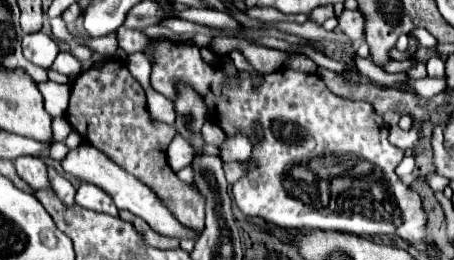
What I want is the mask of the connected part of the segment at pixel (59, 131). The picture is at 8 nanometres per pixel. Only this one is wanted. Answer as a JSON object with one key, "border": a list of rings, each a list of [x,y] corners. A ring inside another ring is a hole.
{"border":[[[54,117],[54,121],[52,121],[52,133],[54,133],[54,141],[64,141],[66,135],[70,133],[70,127],[66,125],[66,119]]]}

